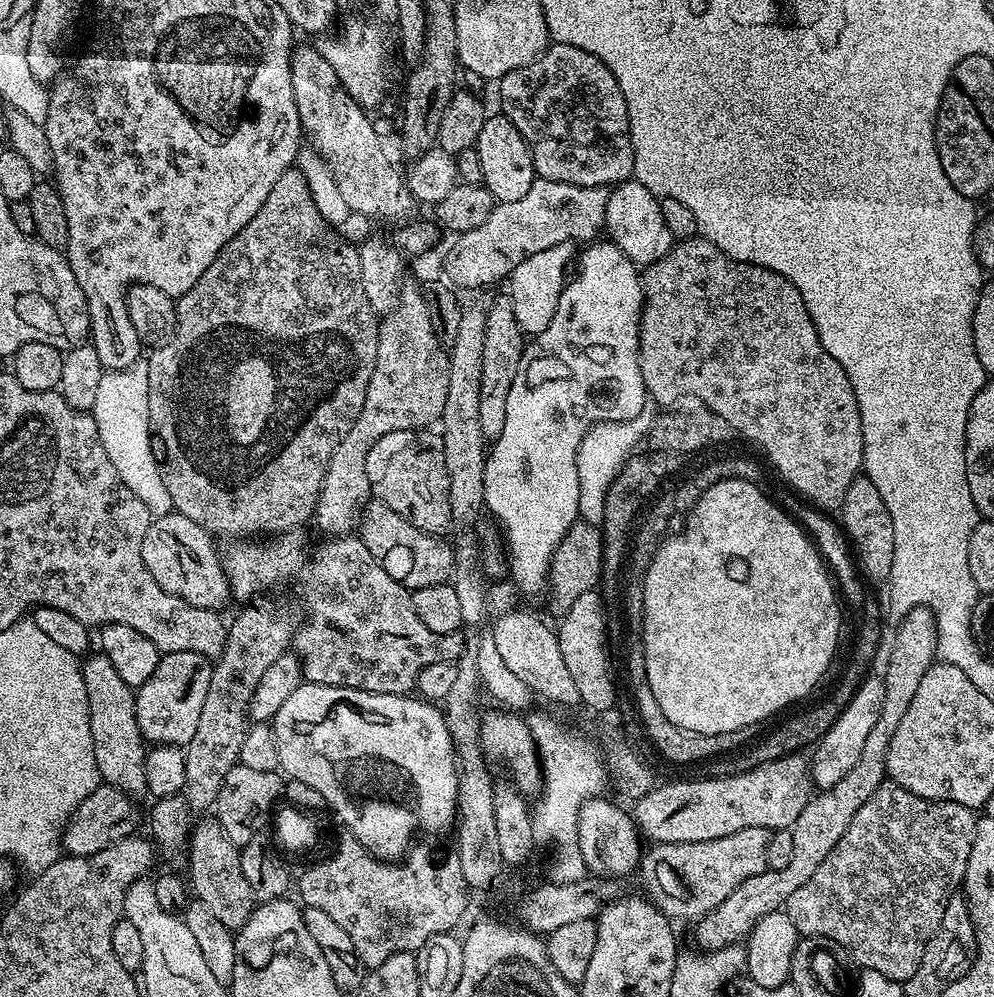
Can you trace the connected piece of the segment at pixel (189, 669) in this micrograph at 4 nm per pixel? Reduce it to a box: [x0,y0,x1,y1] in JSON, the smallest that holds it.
[135,650,213,746]

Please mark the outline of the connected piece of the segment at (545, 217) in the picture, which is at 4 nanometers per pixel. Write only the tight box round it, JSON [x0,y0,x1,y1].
[444,179,608,289]

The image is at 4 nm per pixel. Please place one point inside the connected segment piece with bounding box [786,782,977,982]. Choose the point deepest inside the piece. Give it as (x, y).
(880, 894)

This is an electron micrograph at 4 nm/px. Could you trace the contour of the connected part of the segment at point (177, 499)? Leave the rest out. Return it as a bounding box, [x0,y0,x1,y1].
[146,167,380,538]

